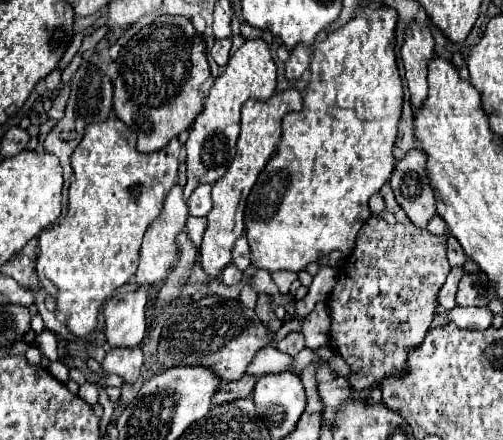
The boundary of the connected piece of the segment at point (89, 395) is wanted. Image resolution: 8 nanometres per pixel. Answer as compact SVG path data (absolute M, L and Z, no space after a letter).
M83 384L83 386L79 388L79 396L81 396L85 402L89 402L89 404L93 406L93 404L97 404L97 390L99 390L99 386Z

